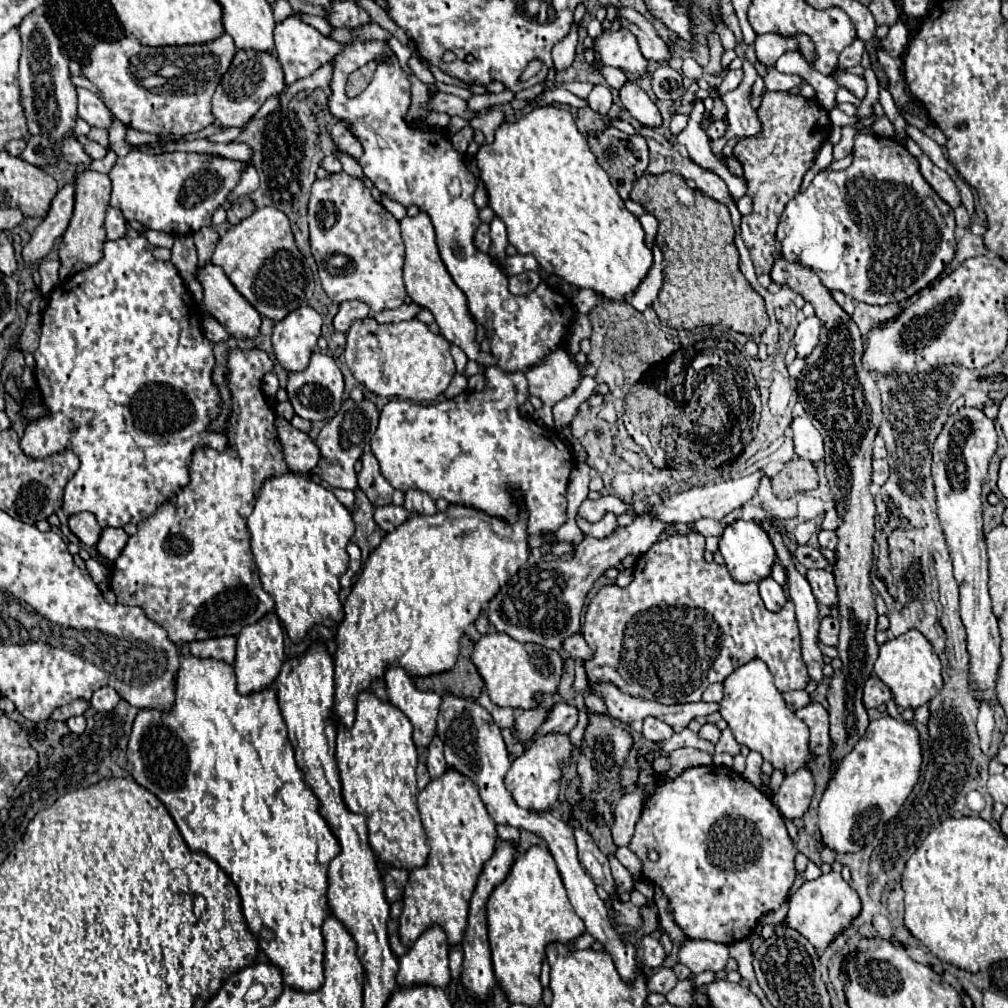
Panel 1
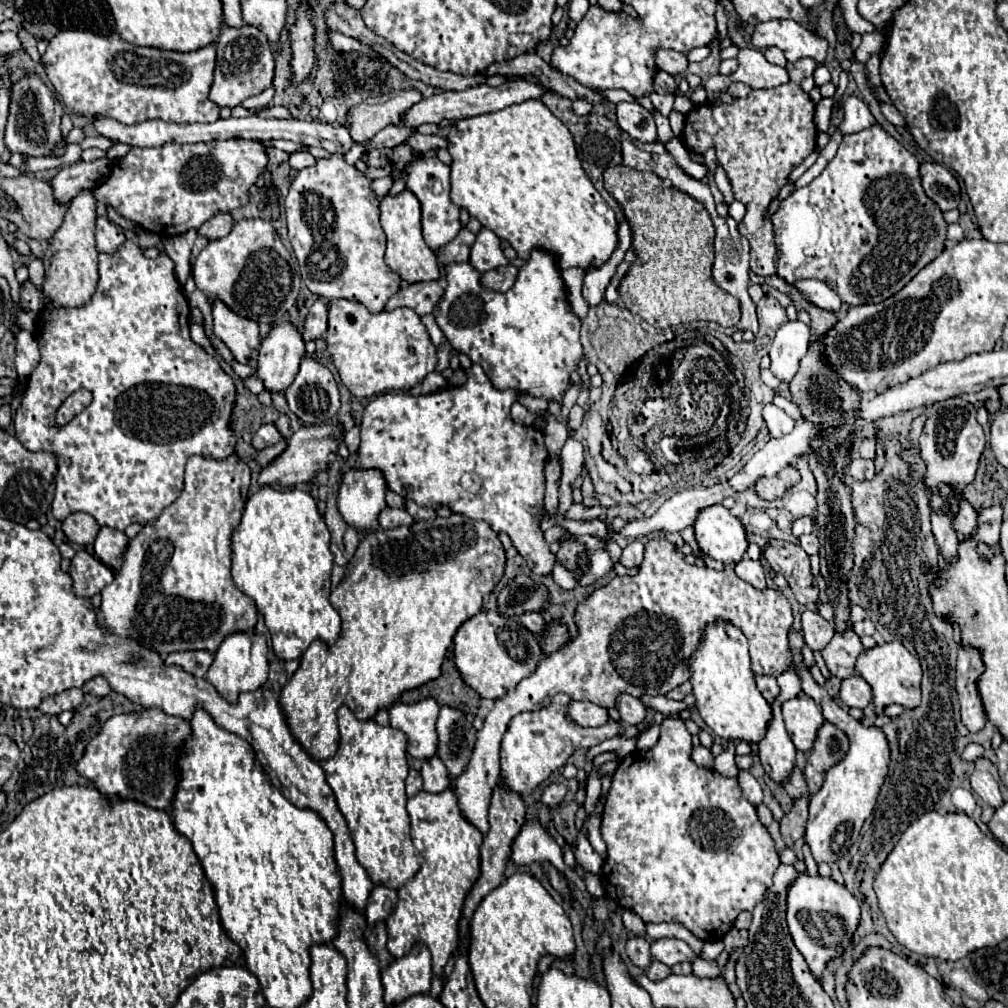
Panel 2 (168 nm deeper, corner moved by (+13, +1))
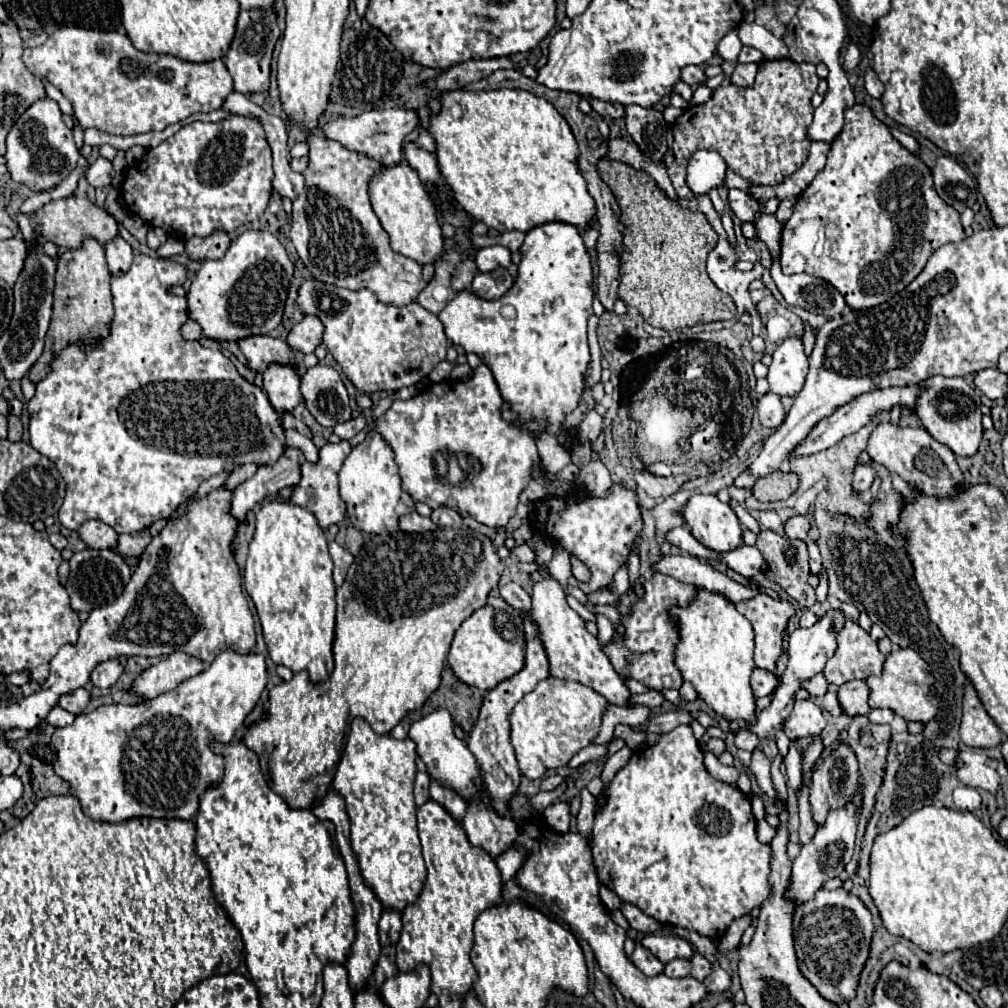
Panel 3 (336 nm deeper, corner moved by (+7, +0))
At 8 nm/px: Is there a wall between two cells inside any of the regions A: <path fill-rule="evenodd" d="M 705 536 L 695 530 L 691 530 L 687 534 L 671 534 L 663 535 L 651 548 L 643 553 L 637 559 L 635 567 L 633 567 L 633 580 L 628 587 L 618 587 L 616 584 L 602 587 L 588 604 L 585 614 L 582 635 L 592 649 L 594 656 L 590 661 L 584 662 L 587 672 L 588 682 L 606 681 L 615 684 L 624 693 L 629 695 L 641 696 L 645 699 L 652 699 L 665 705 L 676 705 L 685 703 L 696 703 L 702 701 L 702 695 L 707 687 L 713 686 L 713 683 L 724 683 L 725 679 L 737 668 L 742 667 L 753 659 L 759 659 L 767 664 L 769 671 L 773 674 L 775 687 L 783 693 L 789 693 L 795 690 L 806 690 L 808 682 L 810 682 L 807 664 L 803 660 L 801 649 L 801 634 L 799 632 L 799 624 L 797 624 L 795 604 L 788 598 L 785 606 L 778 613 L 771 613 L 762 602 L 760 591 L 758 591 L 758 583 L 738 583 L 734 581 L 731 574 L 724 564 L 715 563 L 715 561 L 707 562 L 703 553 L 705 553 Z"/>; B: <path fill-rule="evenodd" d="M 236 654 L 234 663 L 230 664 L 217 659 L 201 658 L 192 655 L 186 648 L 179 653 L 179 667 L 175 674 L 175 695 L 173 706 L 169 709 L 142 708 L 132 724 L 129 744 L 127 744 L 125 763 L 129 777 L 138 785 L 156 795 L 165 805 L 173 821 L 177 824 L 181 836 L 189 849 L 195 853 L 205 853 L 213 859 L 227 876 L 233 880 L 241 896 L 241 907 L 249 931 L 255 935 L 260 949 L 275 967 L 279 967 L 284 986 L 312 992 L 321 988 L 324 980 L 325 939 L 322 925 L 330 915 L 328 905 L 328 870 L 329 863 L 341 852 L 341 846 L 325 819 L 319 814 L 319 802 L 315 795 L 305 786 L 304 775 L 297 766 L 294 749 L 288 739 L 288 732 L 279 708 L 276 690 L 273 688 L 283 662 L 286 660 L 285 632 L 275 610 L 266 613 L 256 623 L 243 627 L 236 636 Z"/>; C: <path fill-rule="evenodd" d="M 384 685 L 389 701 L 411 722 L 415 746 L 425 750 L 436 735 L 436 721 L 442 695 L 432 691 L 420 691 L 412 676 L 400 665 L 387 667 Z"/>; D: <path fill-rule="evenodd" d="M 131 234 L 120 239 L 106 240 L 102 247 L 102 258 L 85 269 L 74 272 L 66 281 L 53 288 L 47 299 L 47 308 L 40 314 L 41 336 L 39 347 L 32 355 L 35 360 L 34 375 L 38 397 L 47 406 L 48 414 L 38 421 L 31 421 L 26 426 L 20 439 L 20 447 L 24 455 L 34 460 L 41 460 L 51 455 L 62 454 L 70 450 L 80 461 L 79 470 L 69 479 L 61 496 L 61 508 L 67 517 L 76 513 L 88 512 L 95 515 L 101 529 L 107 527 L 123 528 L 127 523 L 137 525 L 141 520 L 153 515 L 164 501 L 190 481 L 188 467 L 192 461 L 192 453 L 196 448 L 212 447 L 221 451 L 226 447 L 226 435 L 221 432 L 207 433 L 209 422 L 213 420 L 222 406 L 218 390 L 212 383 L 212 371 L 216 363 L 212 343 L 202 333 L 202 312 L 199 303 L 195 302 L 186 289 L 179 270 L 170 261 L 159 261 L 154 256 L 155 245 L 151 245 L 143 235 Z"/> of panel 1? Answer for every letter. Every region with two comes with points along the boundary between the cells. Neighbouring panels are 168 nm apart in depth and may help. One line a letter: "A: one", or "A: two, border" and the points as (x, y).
A: one
B: two, border (232, 664), (235, 675), (235, 687), (242, 694), (260, 690), (269, 685), (272, 686)
C: one
D: one

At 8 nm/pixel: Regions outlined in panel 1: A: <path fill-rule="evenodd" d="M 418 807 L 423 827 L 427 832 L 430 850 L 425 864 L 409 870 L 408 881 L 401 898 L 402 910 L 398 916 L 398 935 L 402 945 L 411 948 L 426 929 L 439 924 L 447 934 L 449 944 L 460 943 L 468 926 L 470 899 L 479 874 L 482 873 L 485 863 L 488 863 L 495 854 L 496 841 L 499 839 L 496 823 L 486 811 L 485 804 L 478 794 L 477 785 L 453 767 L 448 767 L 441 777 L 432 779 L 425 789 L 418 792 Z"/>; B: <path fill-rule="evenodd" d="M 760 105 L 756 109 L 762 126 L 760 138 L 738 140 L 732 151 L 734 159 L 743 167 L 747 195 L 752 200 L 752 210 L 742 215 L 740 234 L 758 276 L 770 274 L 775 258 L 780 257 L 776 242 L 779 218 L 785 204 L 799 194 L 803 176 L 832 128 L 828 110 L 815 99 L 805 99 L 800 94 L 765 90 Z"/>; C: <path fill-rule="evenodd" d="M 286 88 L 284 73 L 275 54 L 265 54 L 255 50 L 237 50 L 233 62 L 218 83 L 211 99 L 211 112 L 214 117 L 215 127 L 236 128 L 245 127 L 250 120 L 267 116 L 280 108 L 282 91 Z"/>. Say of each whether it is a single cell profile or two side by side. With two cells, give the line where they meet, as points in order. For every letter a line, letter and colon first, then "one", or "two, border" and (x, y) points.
A: one
B: one
C: two, border (281, 94), (271, 96), (252, 118)

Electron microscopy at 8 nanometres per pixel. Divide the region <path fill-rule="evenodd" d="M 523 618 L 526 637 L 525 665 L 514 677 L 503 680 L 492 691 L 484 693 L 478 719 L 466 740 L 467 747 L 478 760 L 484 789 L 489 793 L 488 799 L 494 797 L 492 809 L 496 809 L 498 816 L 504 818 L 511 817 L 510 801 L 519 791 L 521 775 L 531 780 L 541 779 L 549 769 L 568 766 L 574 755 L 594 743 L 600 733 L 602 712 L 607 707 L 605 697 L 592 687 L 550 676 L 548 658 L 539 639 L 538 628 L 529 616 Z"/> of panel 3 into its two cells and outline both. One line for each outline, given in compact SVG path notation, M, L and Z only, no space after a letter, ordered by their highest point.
M523 616L526 637L525 665L514 677L503 680L492 691L484 693L482 707L476 724L467 737L467 747L474 753L481 770L484 789L489 793L488 799L494 797L491 802L492 809L496 809L498 816L510 816L510 801L518 793L520 787L521 771L518 767L515 751L511 744L510 715L514 706L522 700L527 693L531 693L538 683L550 676L549 662L545 649L539 639L538 628L532 623L529 616Z
M552 676L543 679L514 706L510 715L511 744L521 775L541 779L549 769L568 766L574 755L594 743L606 707L605 697L592 687Z

